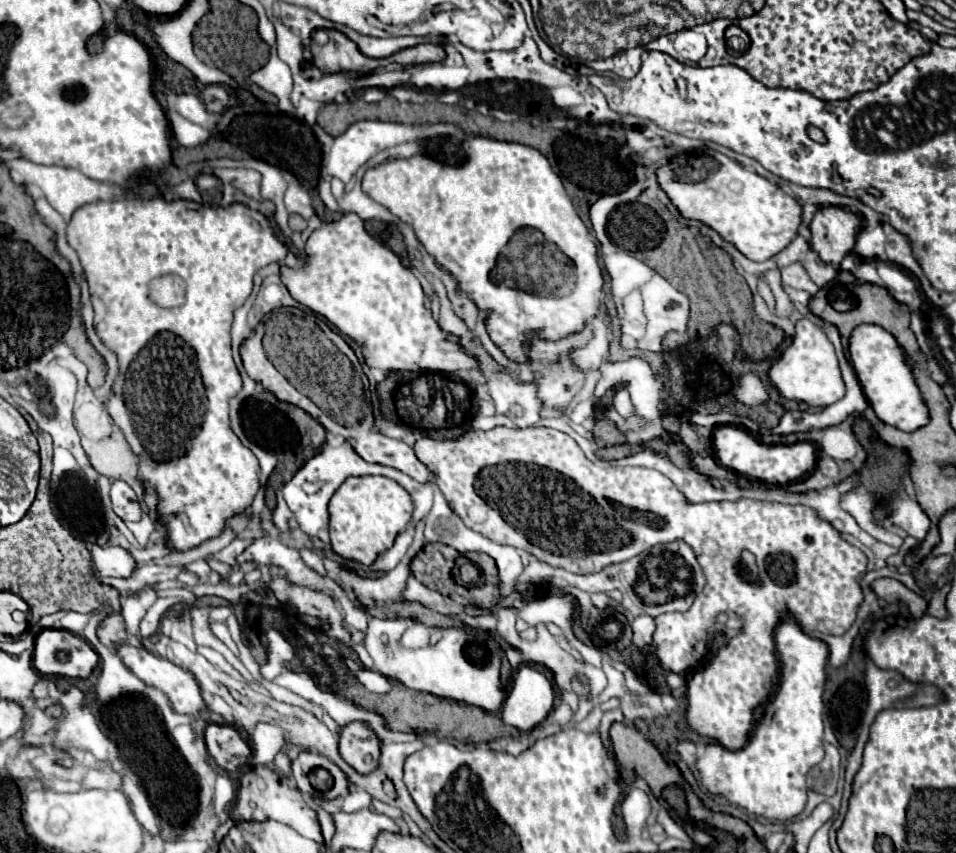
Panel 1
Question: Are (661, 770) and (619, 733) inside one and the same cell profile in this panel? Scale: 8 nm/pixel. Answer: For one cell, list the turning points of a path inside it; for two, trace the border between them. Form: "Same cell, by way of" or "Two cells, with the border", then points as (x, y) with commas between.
Same cell, by way of (635, 755)

